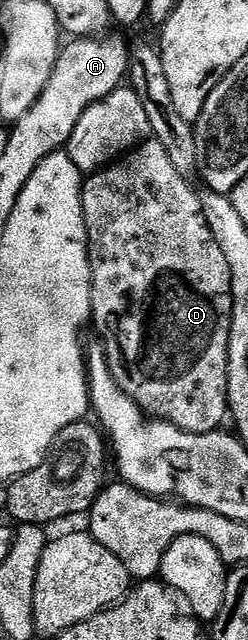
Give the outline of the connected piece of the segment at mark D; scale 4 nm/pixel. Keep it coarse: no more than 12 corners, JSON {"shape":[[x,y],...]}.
{"shape":[[147,140],[82,183],[92,326],[142,413],[227,421],[228,260]]}

